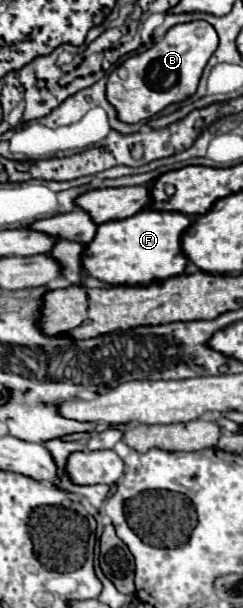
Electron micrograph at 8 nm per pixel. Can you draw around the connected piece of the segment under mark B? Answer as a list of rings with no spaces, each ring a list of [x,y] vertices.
[[[190,21],[168,29],[148,51],[128,57],[120,63],[106,83],[106,99],[116,109],[118,119],[124,123],[138,123],[154,119],[162,109],[172,103],[182,103],[196,93],[200,75],[218,47],[218,35],[206,21]]]

